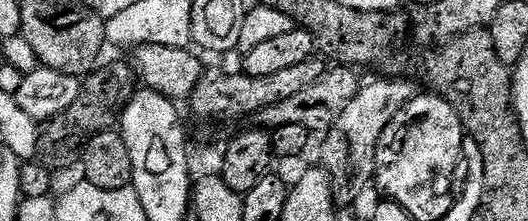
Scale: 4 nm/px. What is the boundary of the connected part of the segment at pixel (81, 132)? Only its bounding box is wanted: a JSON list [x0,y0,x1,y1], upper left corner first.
[37,63,135,169]

